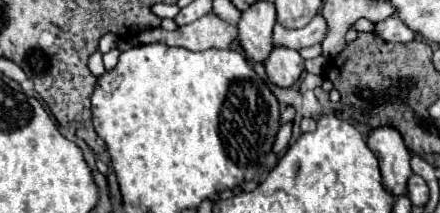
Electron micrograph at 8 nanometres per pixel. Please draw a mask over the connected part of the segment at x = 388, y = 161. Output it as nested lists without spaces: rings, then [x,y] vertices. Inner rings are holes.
[[[379,127],[369,135],[367,145],[379,159],[383,187],[395,197],[407,195],[407,179],[413,171],[409,167],[411,153],[407,151],[401,135],[393,127]]]

